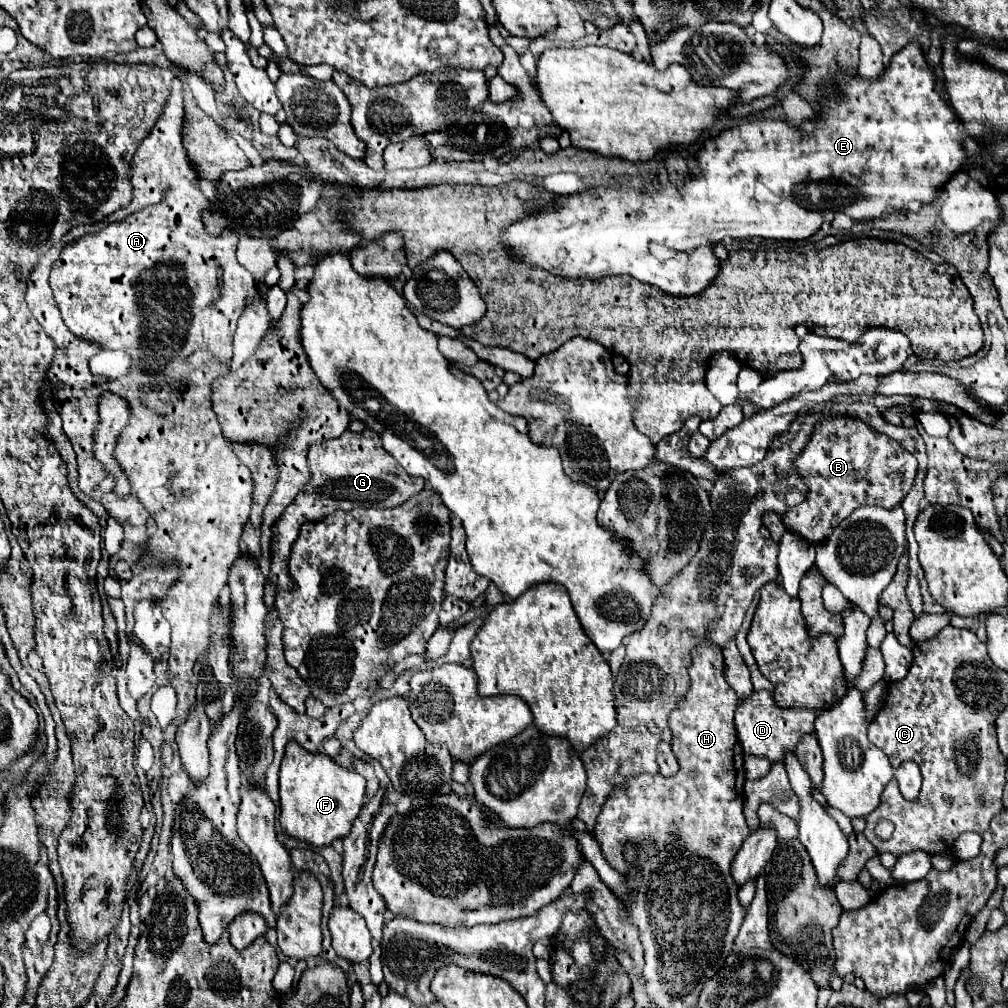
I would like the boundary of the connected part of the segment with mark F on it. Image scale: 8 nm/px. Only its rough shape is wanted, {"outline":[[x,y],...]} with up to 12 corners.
{"outline":[[289,742],[279,824],[329,846],[351,832],[365,780]]}

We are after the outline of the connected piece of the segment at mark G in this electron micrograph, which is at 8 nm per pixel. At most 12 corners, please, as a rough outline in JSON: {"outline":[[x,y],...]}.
{"outline":[[347,430],[311,444],[311,482],[273,534],[265,604],[291,588],[303,522],[395,508],[423,490],[379,444]]}

